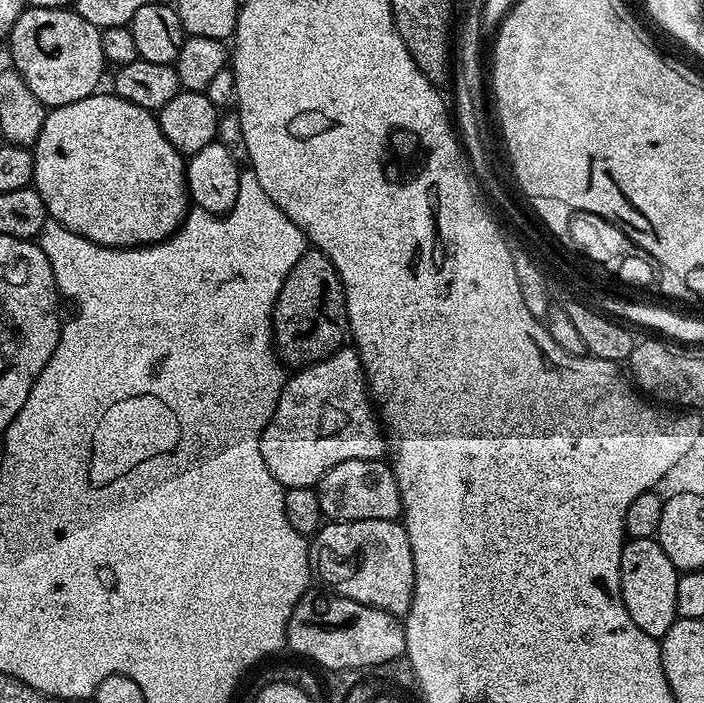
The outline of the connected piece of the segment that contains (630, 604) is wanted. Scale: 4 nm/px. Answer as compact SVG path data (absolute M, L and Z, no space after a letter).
M655 538L651 540L629 539L620 559L620 589L630 618L648 636L663 638L666 630L677 620L676 615L676 568L666 558L666 550Z

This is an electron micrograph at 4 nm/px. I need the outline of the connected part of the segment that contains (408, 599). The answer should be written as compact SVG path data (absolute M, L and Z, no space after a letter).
M364 520L328 522L310 540L310 572L321 580L325 589L337 596L345 596L359 604L389 612L403 618L408 615L414 594L414 554L410 550L410 538L403 523L395 520Z

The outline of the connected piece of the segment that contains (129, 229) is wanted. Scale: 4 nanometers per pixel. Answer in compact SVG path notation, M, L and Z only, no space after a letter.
M93 94L82 98L78 102L63 104L60 108L51 109L45 115L44 125L40 131L40 137L34 145L34 187L36 193L42 198L42 202L48 208L48 215L62 226L66 226L74 234L86 238L95 244L101 244L103 248L118 248L131 250L150 244L158 244L173 236L184 222L184 217L190 211L190 197L188 194L188 173L186 171L186 160L178 149L170 146L166 134L162 134L160 121L149 109L142 106L134 106L134 102L126 102L120 96L107 94L100 96Z

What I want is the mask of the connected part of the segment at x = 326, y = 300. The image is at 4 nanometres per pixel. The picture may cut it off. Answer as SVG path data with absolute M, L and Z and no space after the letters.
M309 247L290 274L286 274L286 282L282 282L282 290L272 307L272 342L276 355L289 369L307 368L345 347L347 332L348 315L342 282L330 258Z

